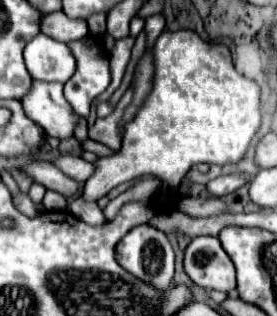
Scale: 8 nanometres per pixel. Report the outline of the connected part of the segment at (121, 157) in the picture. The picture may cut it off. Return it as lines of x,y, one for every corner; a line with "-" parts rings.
165,30
153,46
153,66
155,78
143,108
139,108
139,116
123,128
123,146
111,158
99,158
95,162
95,174
85,182
83,196
85,202
97,202
117,184
135,180
139,176
157,176
165,186
177,188
191,166
207,162
207,164
231,164
239,162
261,124
259,114
259,86
241,76
231,62
231,52
223,44
211,44
201,40
201,36
193,30

